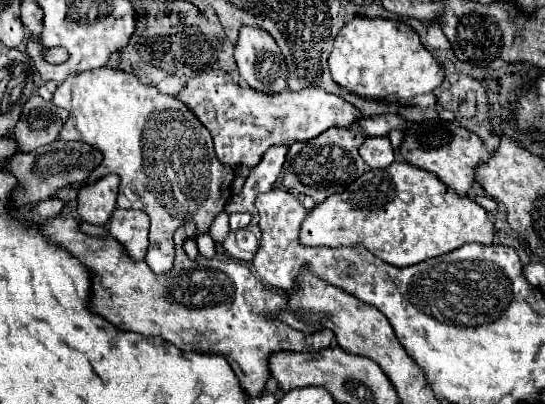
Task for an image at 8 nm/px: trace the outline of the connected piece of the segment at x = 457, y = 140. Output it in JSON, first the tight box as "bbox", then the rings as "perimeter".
{"bbox":[399,118,489,196],"perimeter":[[[441,118],[433,120],[423,120],[423,122],[413,122],[403,130],[403,144],[399,146],[399,156],[409,162],[411,166],[417,166],[421,170],[427,170],[439,180],[455,190],[459,196],[465,196],[465,192],[473,186],[473,170],[481,162],[489,158],[489,152],[483,148],[483,142],[477,134],[471,130],[463,128],[461,124],[453,124]]]}

